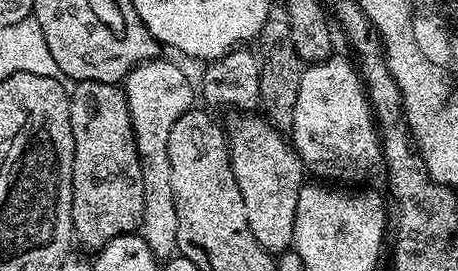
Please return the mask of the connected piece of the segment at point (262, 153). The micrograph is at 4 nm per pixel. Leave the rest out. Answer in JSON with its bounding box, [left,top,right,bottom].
[229,116,305,254]

